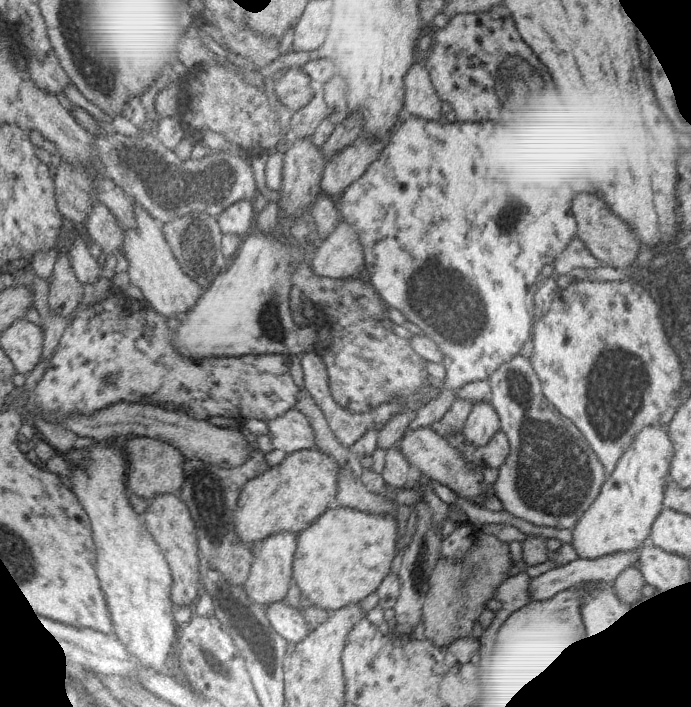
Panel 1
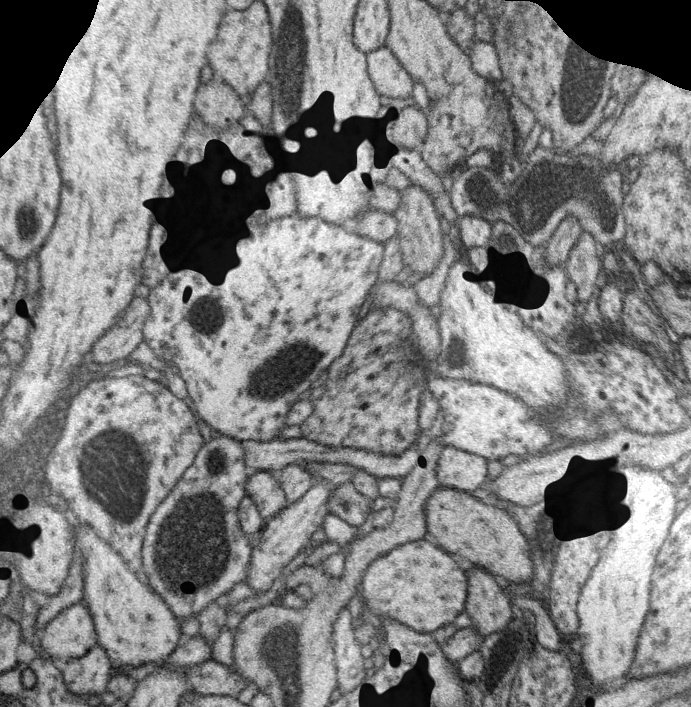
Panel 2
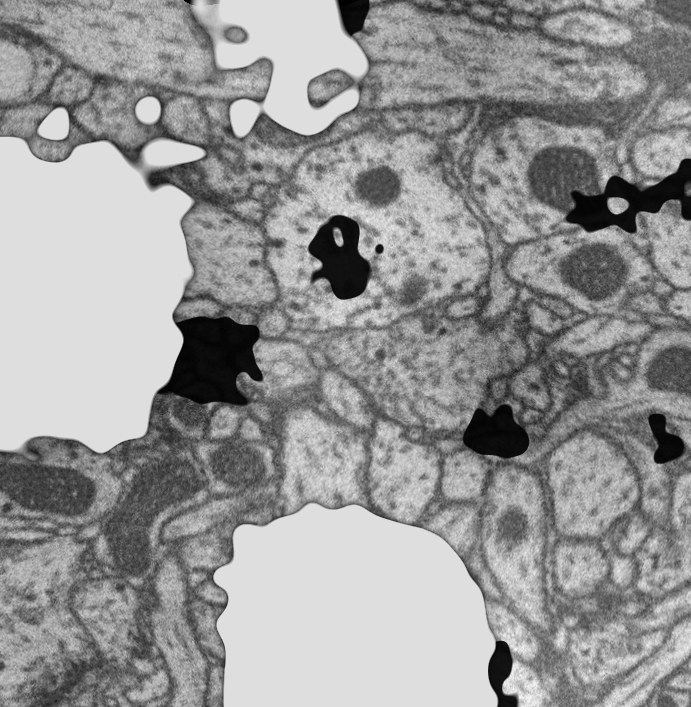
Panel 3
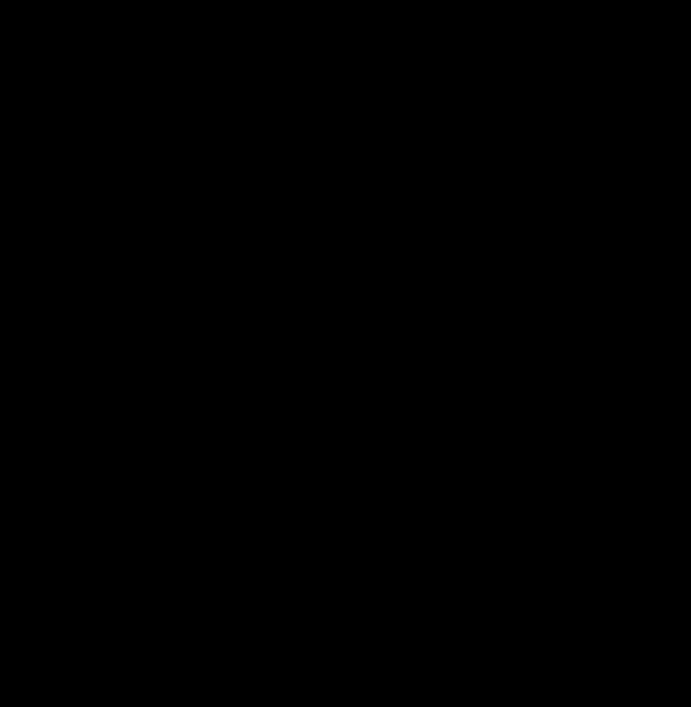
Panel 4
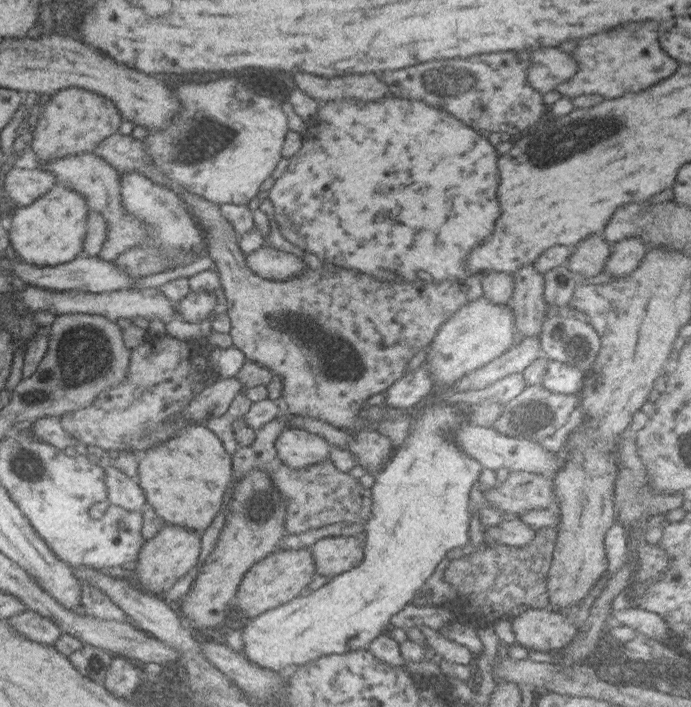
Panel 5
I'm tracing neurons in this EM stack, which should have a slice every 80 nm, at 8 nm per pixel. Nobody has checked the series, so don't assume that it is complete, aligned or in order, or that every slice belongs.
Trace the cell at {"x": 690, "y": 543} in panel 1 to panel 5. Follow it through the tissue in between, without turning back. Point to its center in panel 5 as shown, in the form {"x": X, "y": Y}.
{"x": 86, "y": 174}

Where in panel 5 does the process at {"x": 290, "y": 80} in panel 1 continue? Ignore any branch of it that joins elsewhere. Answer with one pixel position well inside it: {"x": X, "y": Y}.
{"x": 588, "y": 258}

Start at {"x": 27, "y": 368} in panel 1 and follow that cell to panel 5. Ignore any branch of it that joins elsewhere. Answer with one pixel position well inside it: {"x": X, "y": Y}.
{"x": 543, "y": 630}

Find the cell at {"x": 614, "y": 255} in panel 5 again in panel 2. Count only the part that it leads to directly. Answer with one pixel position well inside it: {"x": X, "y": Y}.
{"x": 390, "y": 81}

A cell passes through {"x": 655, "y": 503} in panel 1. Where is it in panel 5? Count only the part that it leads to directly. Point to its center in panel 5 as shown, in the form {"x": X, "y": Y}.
{"x": 50, "y": 232}

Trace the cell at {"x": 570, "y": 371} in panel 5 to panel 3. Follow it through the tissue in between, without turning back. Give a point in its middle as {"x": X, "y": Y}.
{"x": 225, "y": 422}

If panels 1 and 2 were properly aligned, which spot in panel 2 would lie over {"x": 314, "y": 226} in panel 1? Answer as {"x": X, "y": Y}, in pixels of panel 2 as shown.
{"x": 406, "y": 257}

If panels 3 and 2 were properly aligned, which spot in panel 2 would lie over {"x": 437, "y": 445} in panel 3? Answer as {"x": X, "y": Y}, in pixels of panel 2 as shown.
{"x": 437, "y": 435}

